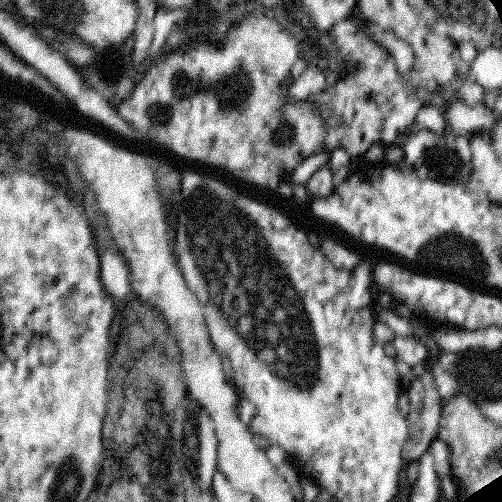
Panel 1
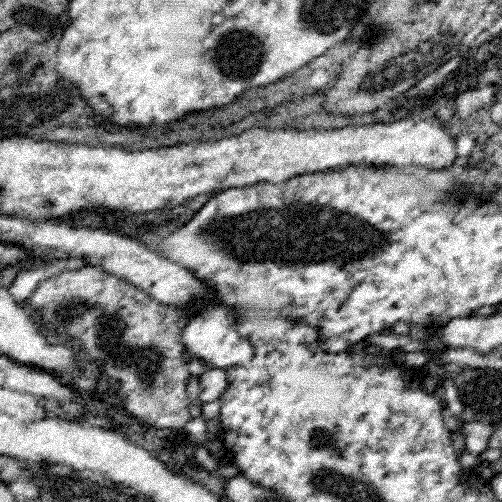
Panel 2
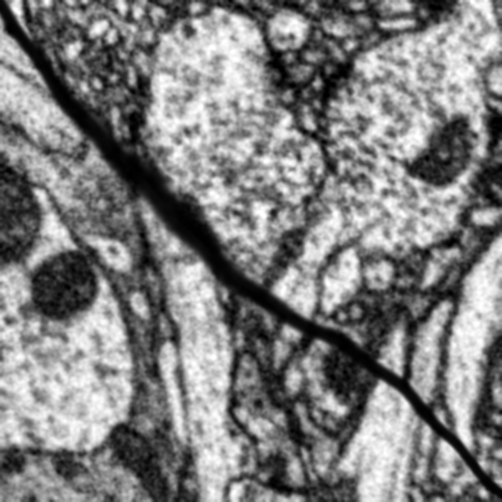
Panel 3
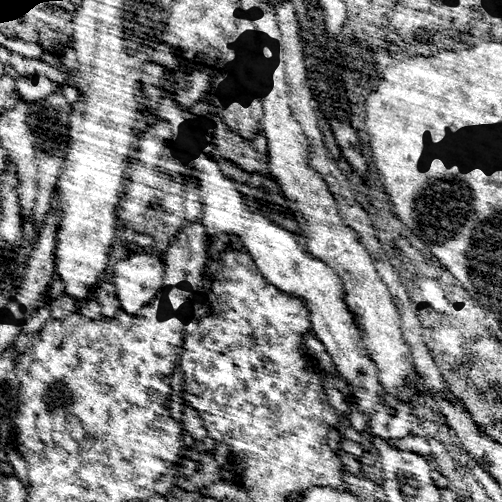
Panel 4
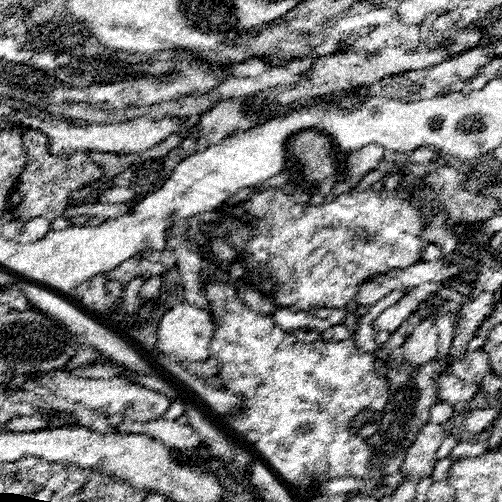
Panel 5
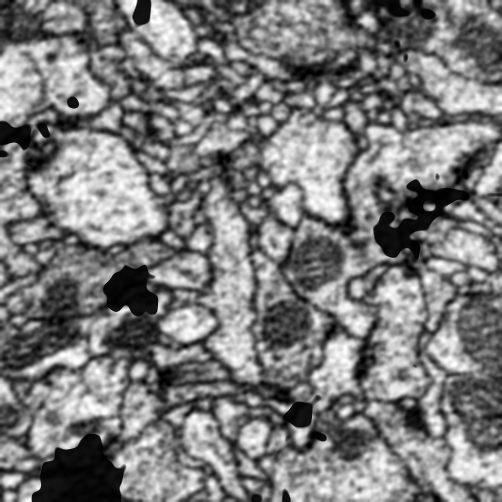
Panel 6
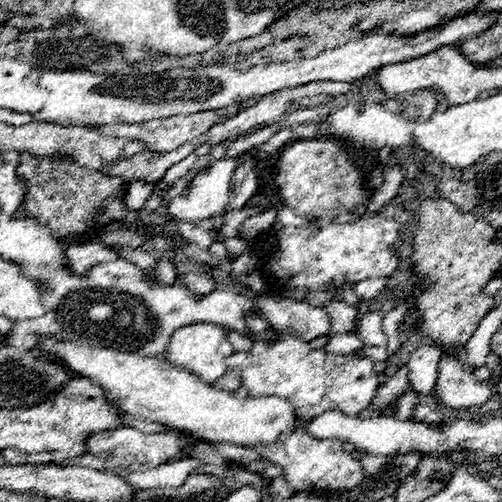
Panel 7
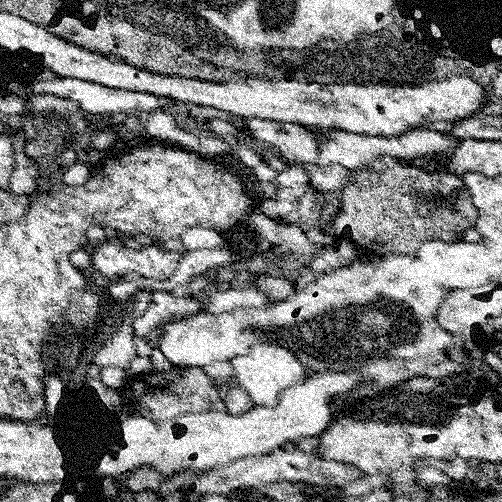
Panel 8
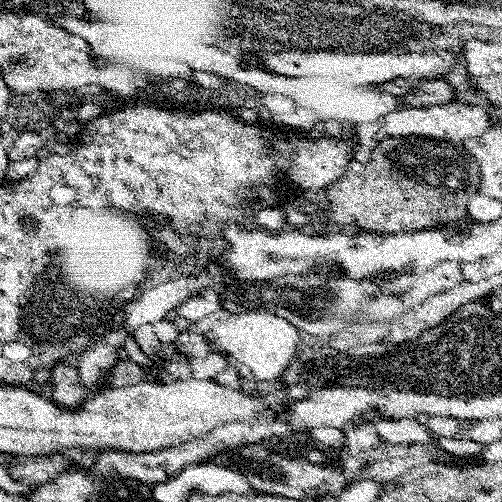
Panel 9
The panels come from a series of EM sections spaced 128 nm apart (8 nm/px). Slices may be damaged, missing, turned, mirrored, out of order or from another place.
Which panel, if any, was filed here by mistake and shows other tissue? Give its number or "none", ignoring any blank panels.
6

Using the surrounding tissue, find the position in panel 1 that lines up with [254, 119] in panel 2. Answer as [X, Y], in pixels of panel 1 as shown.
[129, 321]

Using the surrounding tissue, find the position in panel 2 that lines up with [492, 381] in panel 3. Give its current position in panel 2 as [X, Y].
[88, 481]

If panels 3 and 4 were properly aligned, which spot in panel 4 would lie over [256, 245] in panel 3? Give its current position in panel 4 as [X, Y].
[228, 307]

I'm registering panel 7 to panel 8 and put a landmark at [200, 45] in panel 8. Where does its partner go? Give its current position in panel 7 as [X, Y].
[272, 32]

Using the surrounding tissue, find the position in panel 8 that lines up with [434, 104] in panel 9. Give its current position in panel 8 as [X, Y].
[440, 140]

